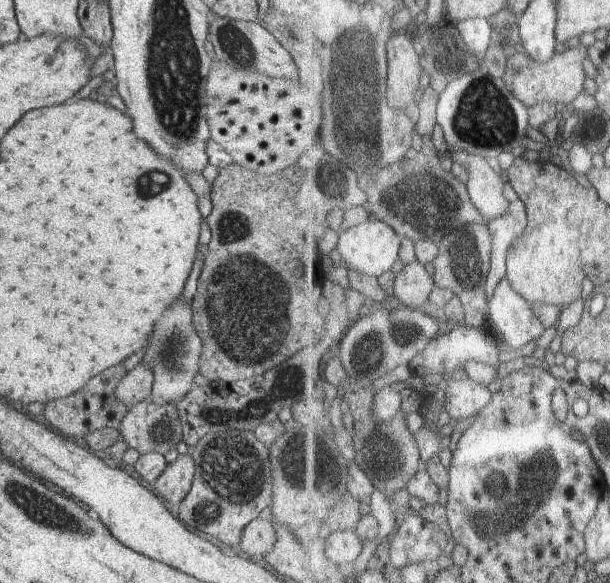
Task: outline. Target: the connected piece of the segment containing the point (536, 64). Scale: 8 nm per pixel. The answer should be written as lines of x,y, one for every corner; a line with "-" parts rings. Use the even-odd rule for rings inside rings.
579,44
574,48
567,48
544,63
532,57
530,53
519,50
518,53
510,56
512,59
510,57
507,59
507,63
510,61
510,69
508,69
506,81
508,81
510,89
530,107
545,101
559,105
570,103
586,89
588,47
588,45

